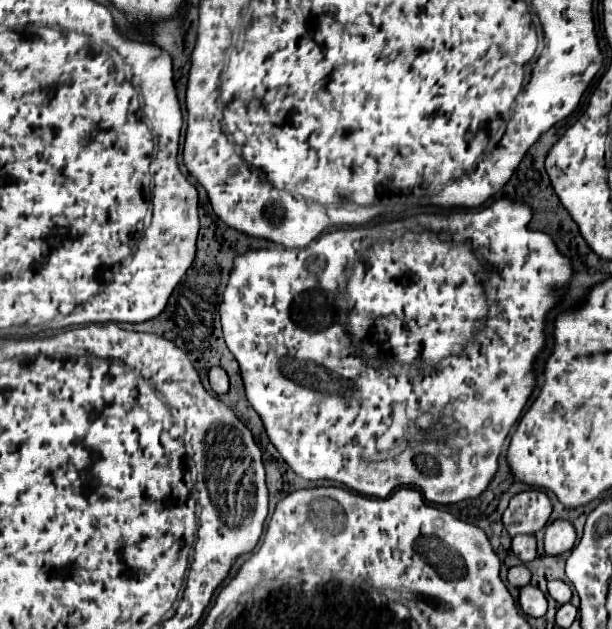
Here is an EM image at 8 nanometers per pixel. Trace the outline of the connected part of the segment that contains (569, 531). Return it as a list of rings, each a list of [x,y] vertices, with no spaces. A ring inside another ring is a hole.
[[[556,519],[546,527],[544,549],[548,555],[560,555],[574,547],[576,529],[568,519]]]

